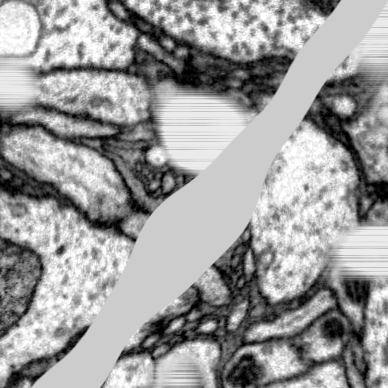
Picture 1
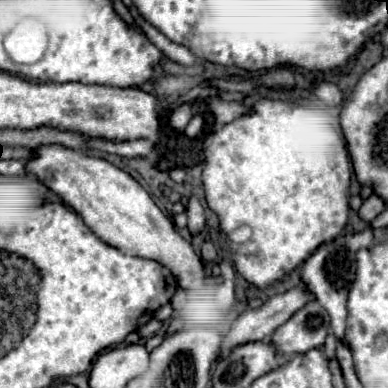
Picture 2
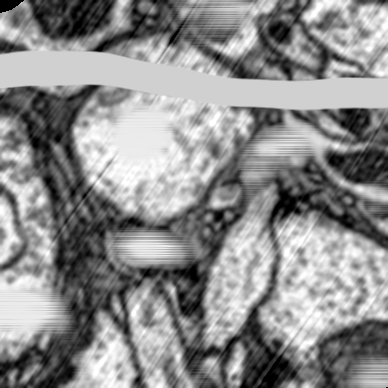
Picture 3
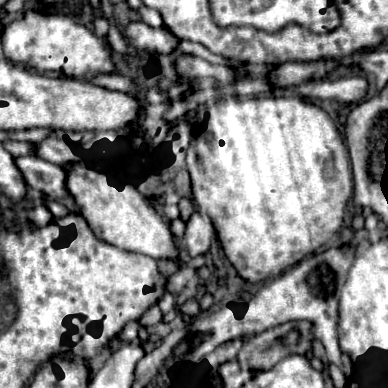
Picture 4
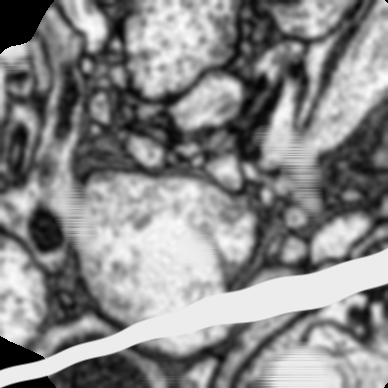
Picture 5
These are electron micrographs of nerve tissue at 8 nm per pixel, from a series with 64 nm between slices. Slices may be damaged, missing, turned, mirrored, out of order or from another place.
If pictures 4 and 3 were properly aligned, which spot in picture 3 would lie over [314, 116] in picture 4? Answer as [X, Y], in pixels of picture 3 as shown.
[76, 126]

